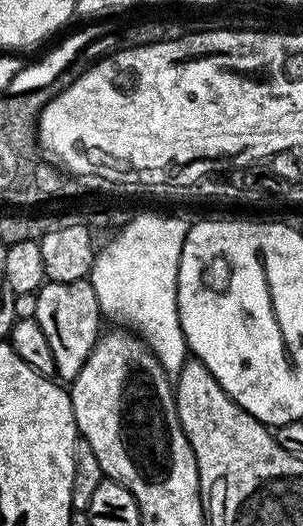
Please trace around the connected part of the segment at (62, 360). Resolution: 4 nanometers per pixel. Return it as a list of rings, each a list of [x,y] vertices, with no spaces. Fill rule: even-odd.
[[[83,279],[70,283],[46,282],[37,292],[36,318],[51,345],[51,354],[55,357],[56,378],[72,381],[79,377],[79,369],[83,369],[87,357],[103,334],[103,312],[93,286]]]

